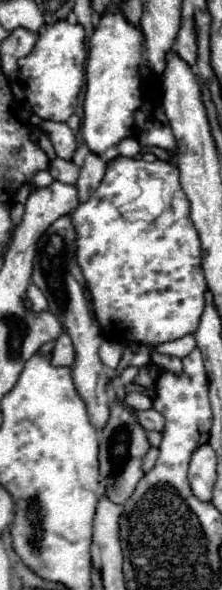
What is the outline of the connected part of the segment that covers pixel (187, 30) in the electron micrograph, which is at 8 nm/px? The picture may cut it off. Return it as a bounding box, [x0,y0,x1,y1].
[173,17,197,65]

